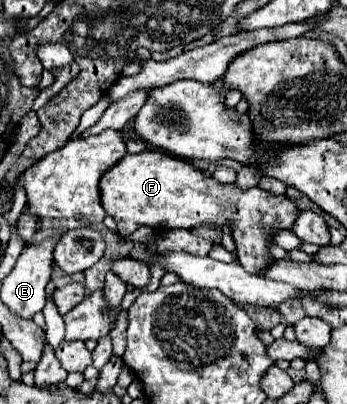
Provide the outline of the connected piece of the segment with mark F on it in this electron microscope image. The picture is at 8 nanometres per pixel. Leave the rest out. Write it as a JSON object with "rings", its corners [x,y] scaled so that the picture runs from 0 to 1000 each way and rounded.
{"rings":[[[418,371],[406,381],[360,381],[320,421],[308,421],[291,441],[291,505],[314,535],[331,540],[337,569],[354,589],[378,584],[401,559],[441,559],[441,564],[562,564],[579,554],[625,554],[643,559],[648,545],[666,540],[671,550],[671,589],[683,604],[683,644],[695,658],[735,678],[746,673],[769,649],[781,649],[775,629],[775,569],[781,564],[839,564],[856,540],[856,515],[827,485],[793,485],[769,470],[735,460],[706,475],[683,470],[671,455],[631,455],[614,441],[591,436],[562,411],[499,391],[464,371]]]}

